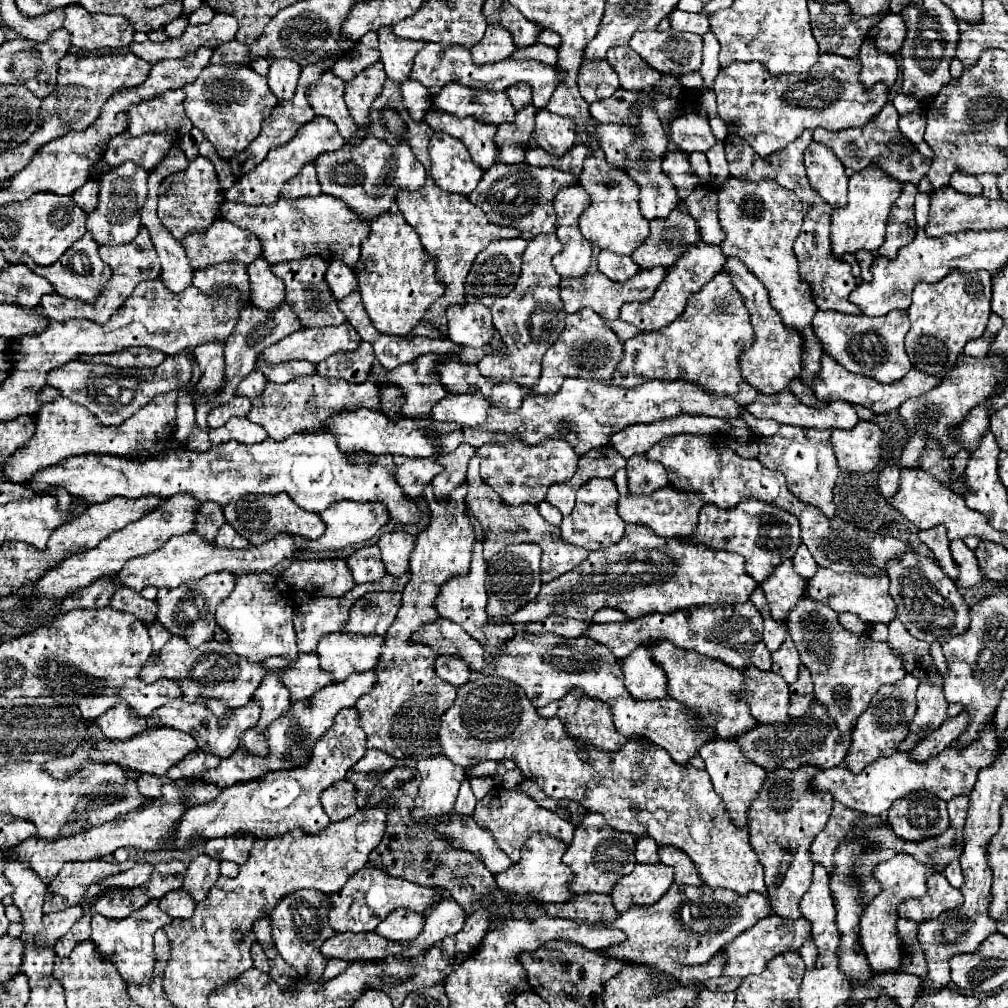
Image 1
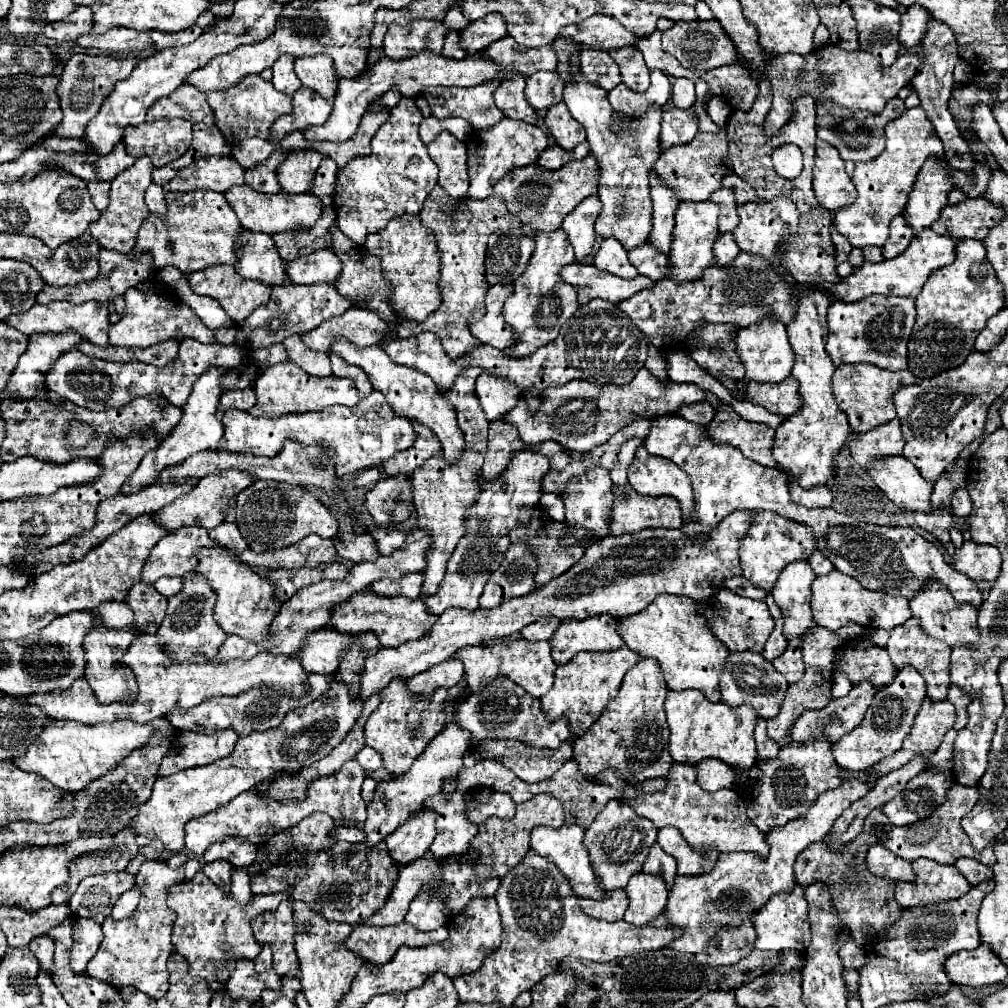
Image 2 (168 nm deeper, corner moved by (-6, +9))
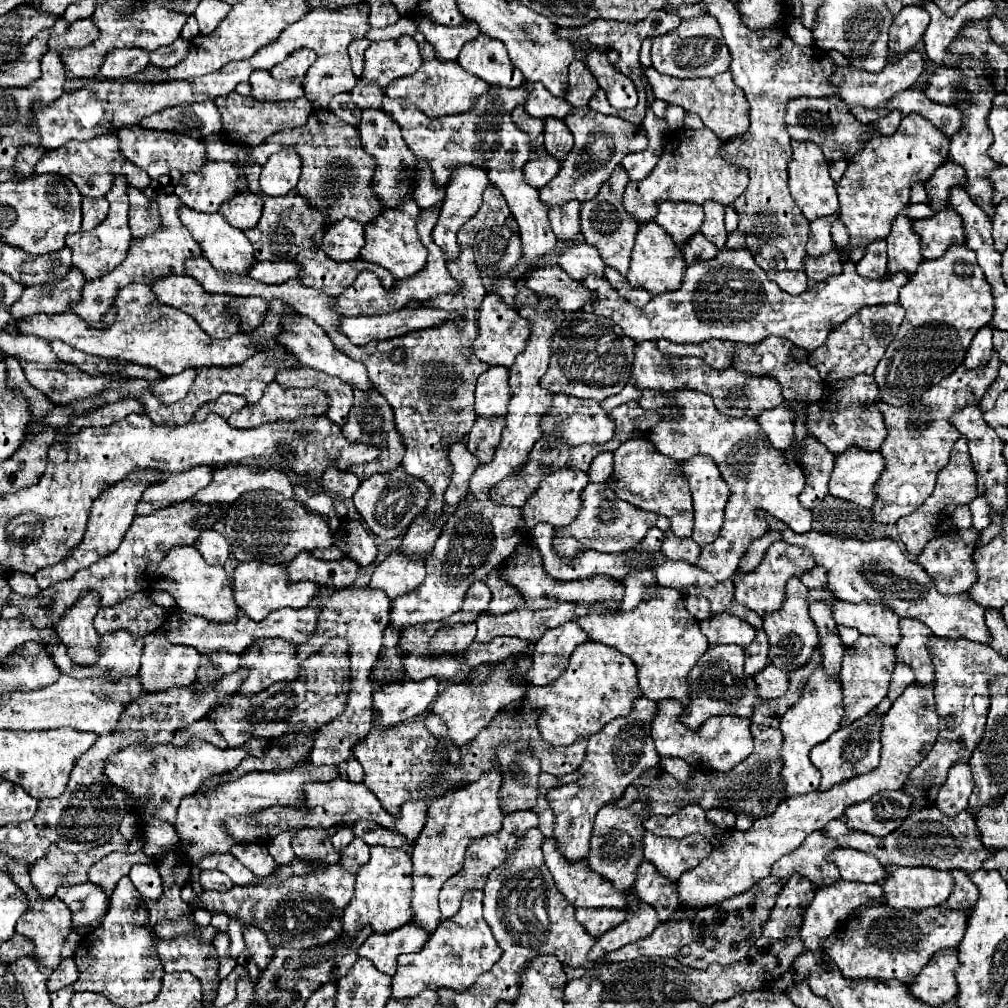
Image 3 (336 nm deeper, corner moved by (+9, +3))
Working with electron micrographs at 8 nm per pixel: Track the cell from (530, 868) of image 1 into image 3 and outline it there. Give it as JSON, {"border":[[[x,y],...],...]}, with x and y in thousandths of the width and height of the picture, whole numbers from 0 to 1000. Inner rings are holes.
{"border":[[[543,832],[539,836],[539,850],[541,850],[541,858],[545,860],[553,882],[559,886],[559,890],[568,898],[568,900],[608,900],[608,902],[622,902],[622,892],[630,886],[630,882],[622,882],[622,884],[612,884],[606,874],[602,874],[600,870],[592,868],[590,864],[584,862],[584,858],[578,856],[564,856],[561,852],[557,852],[557,846],[553,844],[553,838],[549,832]]]}

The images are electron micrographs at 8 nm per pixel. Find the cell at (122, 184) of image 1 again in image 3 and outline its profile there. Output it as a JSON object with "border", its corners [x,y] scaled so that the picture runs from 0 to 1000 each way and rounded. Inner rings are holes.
{"border":[[[116,178],[116,182],[112,184],[112,189],[108,189],[106,193],[108,199],[108,213],[106,217],[94,225],[92,229],[78,229],[72,231],[64,237],[64,245],[68,245],[72,249],[72,265],[78,267],[84,275],[84,279],[92,279],[98,277],[106,271],[110,271],[126,253],[126,247],[130,243],[130,229],[126,223],[126,207],[128,207],[128,199],[126,199],[126,186],[124,186],[124,178]]]}

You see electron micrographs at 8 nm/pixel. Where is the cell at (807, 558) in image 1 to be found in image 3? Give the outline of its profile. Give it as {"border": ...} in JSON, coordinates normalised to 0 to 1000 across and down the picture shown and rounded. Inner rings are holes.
{"border":[[[809,563],[807,566],[795,570],[793,574],[797,576],[797,580],[799,580],[801,584],[822,584],[820,564],[818,564],[818,563]]]}

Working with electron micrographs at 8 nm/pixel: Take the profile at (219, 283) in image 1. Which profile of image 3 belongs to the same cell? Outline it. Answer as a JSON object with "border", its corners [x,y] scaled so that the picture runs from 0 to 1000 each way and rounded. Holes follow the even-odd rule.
{"border":[[[168,273],[168,275],[162,275],[158,279],[154,279],[150,283],[150,289],[154,291],[154,295],[168,303],[168,305],[174,305],[186,313],[189,313],[195,322],[207,332],[207,334],[213,334],[213,336],[225,336],[229,332],[235,330],[235,320],[231,320],[231,316],[223,316],[223,301],[229,297],[229,295],[221,295],[221,293],[203,293],[203,289],[199,289],[197,281],[193,277],[188,277],[186,273]]]}

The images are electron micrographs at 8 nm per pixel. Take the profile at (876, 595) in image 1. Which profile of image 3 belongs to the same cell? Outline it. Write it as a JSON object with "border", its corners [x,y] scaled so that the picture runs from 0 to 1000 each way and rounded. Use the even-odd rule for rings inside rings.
{"border":[[[805,586],[803,596],[822,596],[826,600],[826,612],[830,620],[848,622],[854,630],[866,630],[884,642],[894,636],[892,612],[878,600],[838,598],[826,592],[824,586]]]}

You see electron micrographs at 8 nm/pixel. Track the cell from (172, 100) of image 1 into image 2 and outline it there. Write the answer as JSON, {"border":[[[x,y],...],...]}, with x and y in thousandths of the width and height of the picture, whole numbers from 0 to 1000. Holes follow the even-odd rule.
{"border":[[[181,82],[173,92],[157,98],[145,114],[145,120],[157,118],[185,118],[188,122],[212,122],[210,108],[204,104],[204,94],[188,82]]]}

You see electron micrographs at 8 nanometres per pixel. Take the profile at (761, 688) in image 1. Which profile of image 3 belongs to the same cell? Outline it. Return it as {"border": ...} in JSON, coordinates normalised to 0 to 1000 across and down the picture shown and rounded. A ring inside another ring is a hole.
{"border":[[[711,640],[703,642],[691,660],[684,666],[684,697],[680,699],[674,715],[691,725],[707,709],[731,709],[745,711],[747,697],[751,693],[749,678],[737,668],[737,642],[731,640]]]}

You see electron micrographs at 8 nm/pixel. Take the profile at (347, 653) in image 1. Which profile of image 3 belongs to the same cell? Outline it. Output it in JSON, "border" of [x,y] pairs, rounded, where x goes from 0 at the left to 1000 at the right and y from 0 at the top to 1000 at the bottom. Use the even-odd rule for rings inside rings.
{"border":[[[255,634],[251,636],[239,650],[239,662],[247,664],[247,670],[237,682],[239,689],[253,689],[257,686],[263,686],[267,680],[277,678],[277,676],[291,676],[295,674],[295,648],[293,642],[281,634]]]}

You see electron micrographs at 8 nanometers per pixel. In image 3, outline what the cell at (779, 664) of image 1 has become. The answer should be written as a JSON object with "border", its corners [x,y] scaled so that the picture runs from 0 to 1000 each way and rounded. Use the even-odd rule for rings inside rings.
{"border":[[[761,660],[755,668],[751,668],[749,672],[749,678],[751,678],[751,689],[757,691],[757,693],[769,693],[769,691],[775,691],[779,689],[781,682],[783,682],[783,676],[781,676],[781,670],[767,662],[767,660]]]}

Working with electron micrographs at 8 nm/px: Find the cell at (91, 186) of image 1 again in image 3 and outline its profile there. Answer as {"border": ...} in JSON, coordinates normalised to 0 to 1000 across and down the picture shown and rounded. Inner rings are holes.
{"border":[[[82,197],[82,229],[90,229],[96,225],[108,211],[106,197]]]}

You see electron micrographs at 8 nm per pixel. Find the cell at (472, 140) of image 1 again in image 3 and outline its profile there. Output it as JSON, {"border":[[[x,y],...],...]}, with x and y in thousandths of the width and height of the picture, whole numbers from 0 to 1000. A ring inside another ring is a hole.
{"border":[[[420,41],[420,43],[416,43],[416,49],[418,49],[418,57],[420,57],[418,66],[412,72],[386,82],[382,92],[388,98],[406,98],[424,116],[439,116],[439,114],[451,114],[457,110],[465,110],[465,106],[469,106],[473,96],[485,88],[485,84],[479,78],[459,70],[457,64],[453,64],[451,61],[438,63],[436,59],[432,59],[428,43]]]}

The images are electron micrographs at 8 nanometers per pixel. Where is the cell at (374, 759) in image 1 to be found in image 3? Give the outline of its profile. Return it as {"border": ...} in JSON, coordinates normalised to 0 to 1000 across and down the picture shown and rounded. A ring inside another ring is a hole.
{"border":[[[346,753],[344,755],[344,773],[350,775],[350,777],[358,777],[360,775],[360,761],[352,755],[352,753]]]}

